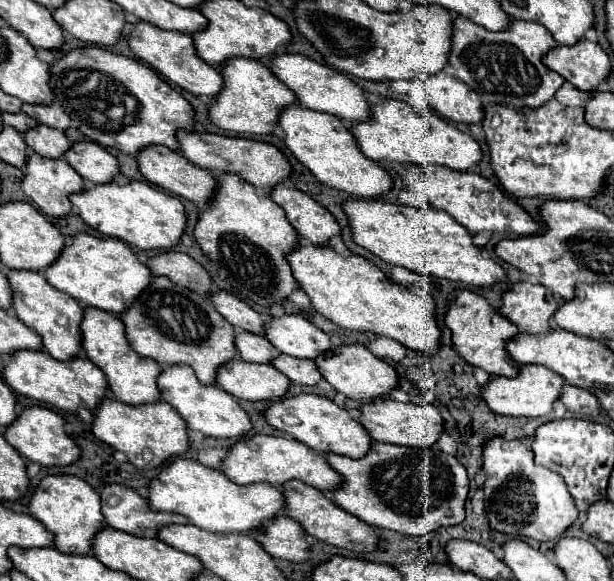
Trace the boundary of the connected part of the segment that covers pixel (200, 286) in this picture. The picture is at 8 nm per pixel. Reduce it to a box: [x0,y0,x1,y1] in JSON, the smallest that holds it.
[147,251,211,293]

